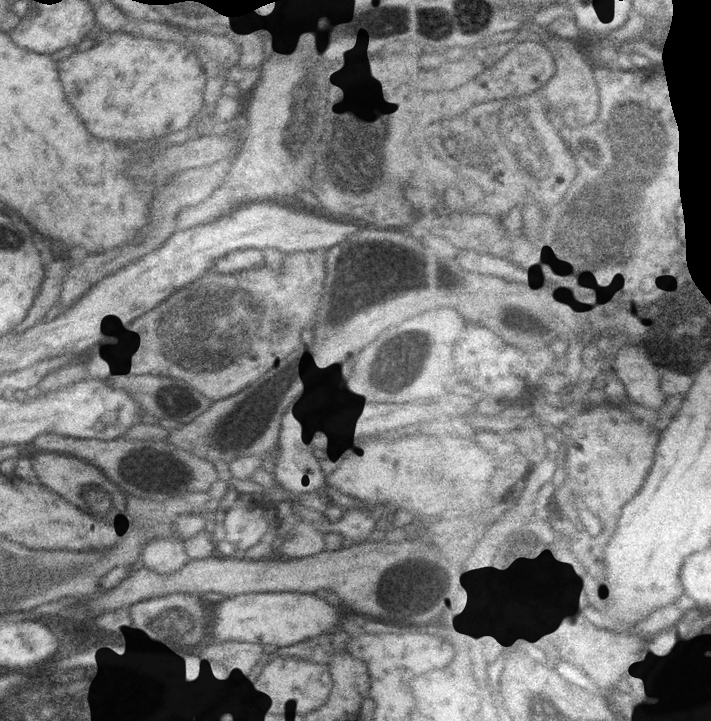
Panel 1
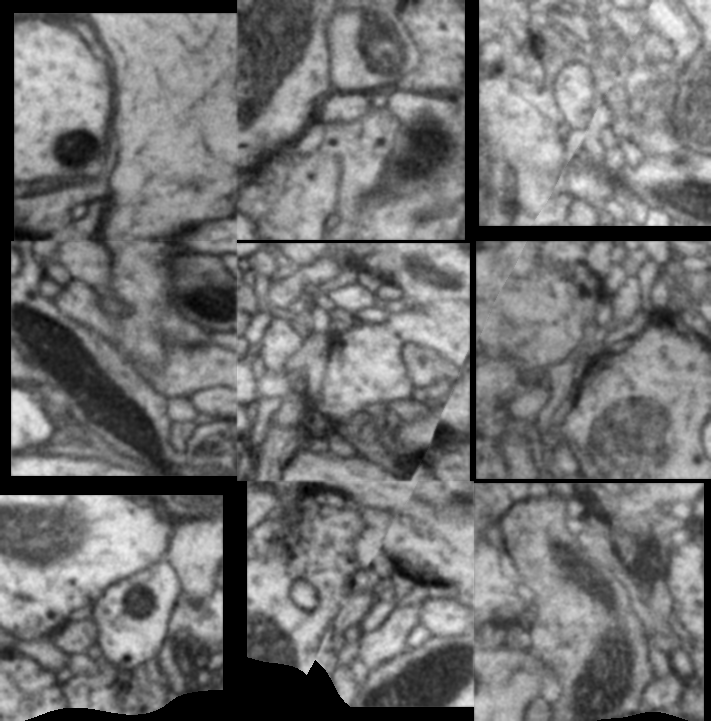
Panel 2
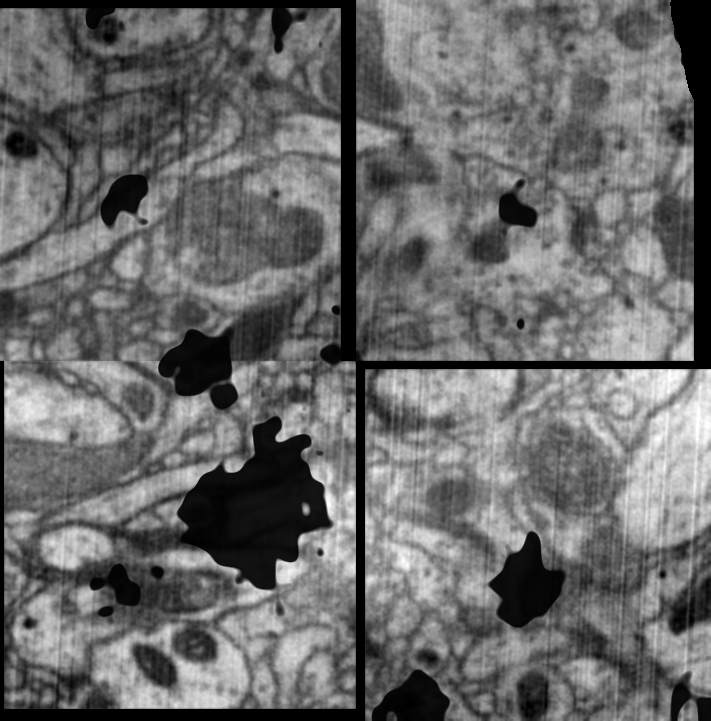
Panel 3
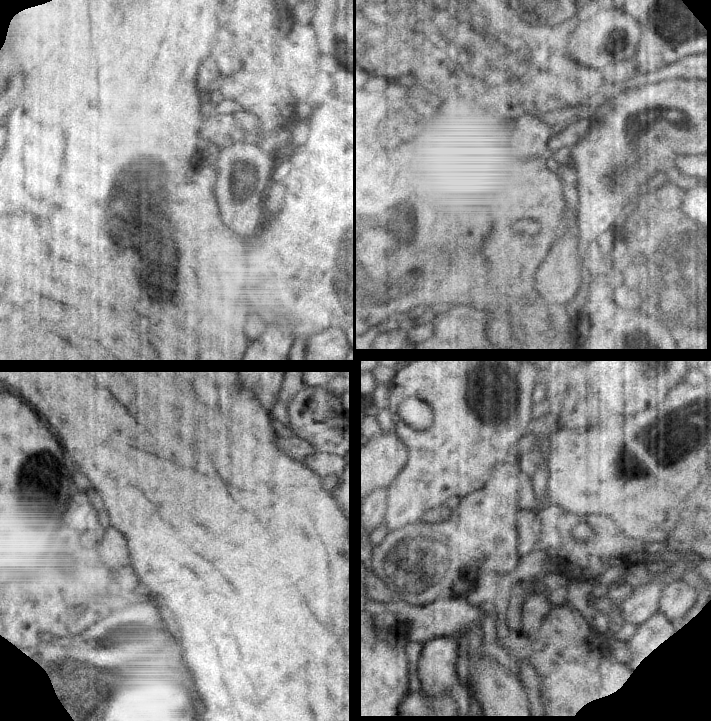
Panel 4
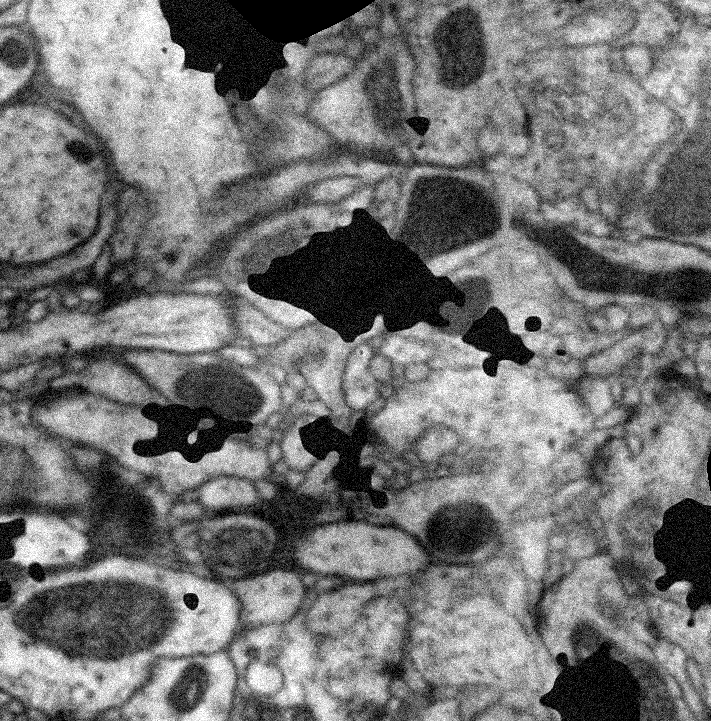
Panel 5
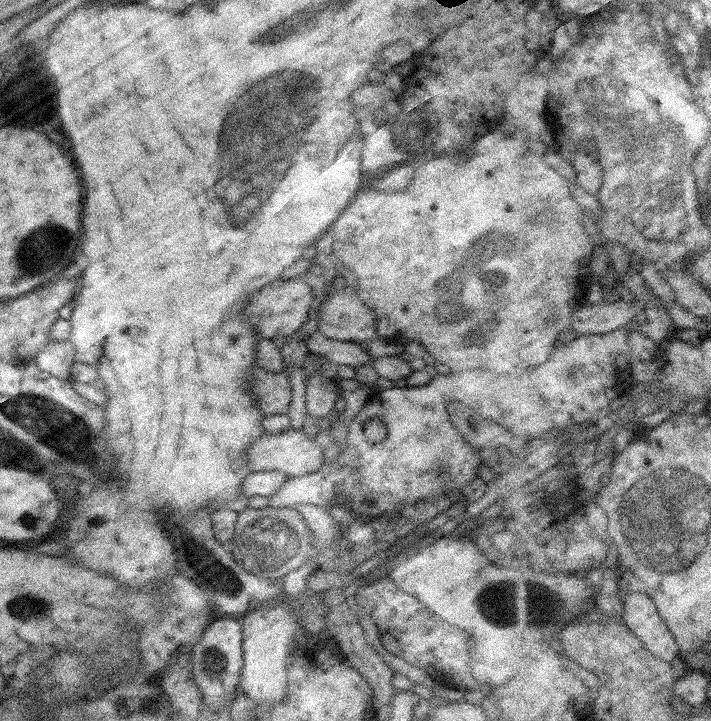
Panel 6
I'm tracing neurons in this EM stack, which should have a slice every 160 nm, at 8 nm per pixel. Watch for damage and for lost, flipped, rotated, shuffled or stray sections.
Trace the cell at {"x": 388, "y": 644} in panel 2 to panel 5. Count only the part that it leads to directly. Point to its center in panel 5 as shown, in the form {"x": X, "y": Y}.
{"x": 438, "y": 718}

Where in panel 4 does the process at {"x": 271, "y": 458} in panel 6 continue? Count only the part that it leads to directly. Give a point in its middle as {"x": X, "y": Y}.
{"x": 379, "y": 462}

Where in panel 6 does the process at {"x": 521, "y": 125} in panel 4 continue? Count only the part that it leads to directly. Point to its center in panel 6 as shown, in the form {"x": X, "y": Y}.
{"x": 589, "y": 318}

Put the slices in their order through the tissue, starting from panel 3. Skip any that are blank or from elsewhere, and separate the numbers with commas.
3, 1, 5, 2, 6, 4

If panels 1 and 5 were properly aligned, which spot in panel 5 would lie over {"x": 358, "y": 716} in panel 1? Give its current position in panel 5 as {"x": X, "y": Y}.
{"x": 398, "y": 651}

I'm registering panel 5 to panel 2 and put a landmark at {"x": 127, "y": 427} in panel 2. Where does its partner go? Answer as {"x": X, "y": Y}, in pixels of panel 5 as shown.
{"x": 147, "y": 527}

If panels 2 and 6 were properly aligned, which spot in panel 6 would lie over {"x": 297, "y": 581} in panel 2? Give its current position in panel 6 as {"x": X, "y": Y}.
{"x": 343, "y": 668}

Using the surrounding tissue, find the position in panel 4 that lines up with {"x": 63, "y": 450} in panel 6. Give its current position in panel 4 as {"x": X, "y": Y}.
{"x": 178, "y": 644}

